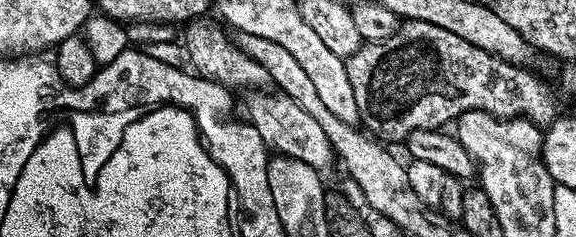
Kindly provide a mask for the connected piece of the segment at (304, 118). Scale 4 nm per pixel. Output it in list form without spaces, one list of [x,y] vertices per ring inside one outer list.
[[[254,90],[246,94],[246,118],[254,127],[268,150],[280,156],[291,157],[295,161],[307,163],[318,171],[325,171],[331,161],[334,162],[334,149],[328,136],[321,128],[321,123],[313,115],[309,115],[303,107],[298,107],[288,96],[278,91]]]

